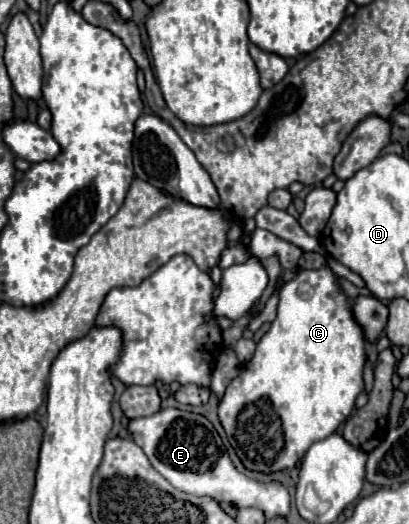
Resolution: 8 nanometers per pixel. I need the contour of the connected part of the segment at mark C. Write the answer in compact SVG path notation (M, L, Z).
M302 269L296 279L282 287L276 321L256 345L254 357L244 363L240 373L230 381L218 405L218 419L242 465L266 475L294 469L314 441L332 435L350 417L356 397L364 387L364 361L362 329L352 321L350 301L336 285L332 269Z

